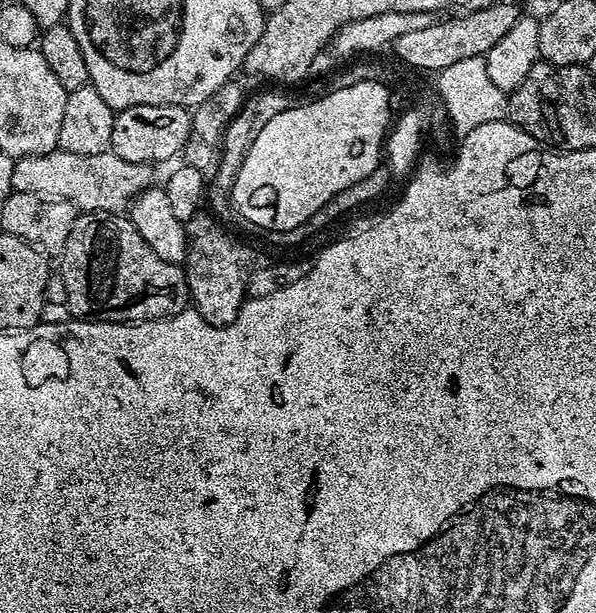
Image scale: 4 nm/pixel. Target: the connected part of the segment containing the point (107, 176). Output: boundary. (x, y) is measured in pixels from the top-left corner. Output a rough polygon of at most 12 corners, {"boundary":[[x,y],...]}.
{"boundary":[[110,150],[16,161],[12,191],[123,213],[153,183]]}

